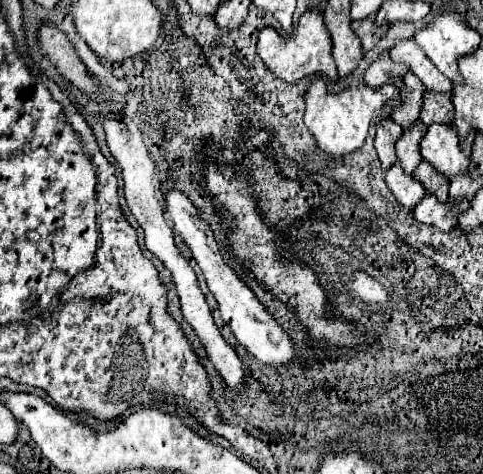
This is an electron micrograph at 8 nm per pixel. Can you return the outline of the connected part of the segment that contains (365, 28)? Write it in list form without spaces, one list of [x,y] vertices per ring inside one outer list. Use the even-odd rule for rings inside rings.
[[[363,18],[359,22],[353,22],[351,28],[359,36],[359,40],[363,44],[363,52],[367,52],[367,50],[371,50],[371,46],[375,46],[375,42],[379,42],[379,38],[387,32],[389,26],[375,26],[373,20]]]

